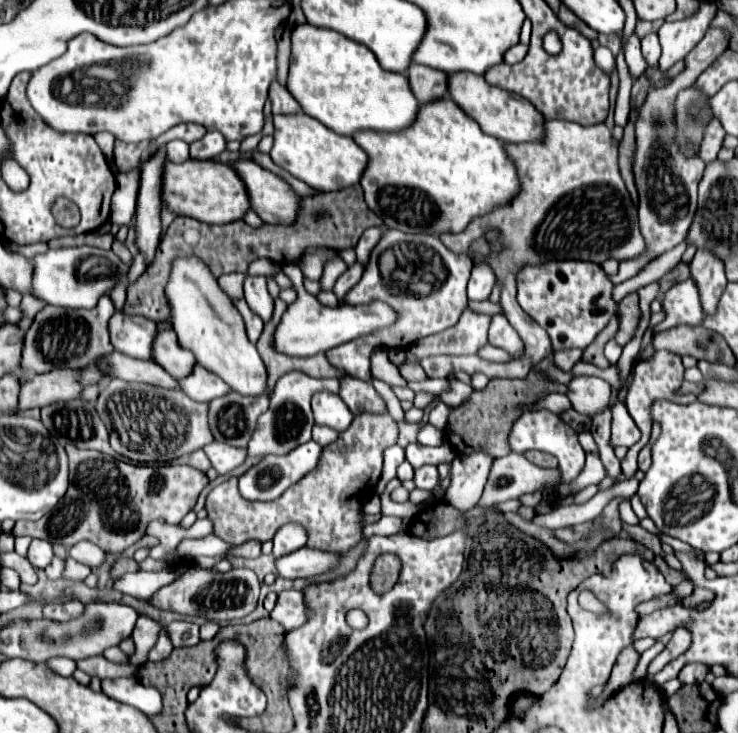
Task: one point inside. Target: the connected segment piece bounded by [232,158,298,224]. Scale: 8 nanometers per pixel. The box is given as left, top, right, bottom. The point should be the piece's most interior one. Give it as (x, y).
(271, 198)

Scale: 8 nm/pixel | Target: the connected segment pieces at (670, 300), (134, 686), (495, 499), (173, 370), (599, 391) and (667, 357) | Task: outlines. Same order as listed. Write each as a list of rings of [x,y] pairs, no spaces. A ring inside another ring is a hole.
[[[692,280],[680,282],[678,286],[672,286],[664,294],[664,320],[658,324],[660,330],[670,330],[680,324],[688,326],[698,326],[702,322],[702,306],[698,298],[698,290]]]
[[[116,678],[116,680],[102,680],[102,692],[116,702],[134,706],[144,714],[152,716],[162,710],[162,696],[156,688],[144,686],[134,678]]]
[[[508,454],[494,460],[480,506],[490,506],[520,498],[522,494],[554,488],[562,482],[558,468],[540,468],[520,454]]]
[[[172,328],[158,330],[152,342],[152,360],[160,364],[170,376],[184,378],[194,368],[194,354],[178,344],[178,336]]]
[[[580,376],[568,384],[568,398],[576,412],[594,418],[612,402],[612,386],[596,376]]]
[[[660,350],[660,352],[654,352],[654,356],[638,362],[636,366],[636,376],[634,376],[634,382],[630,384],[628,388],[628,398],[626,398],[626,408],[630,412],[630,416],[634,418],[636,426],[640,428],[642,432],[642,438],[638,444],[634,444],[628,454],[622,458],[622,474],[626,476],[626,480],[630,480],[636,472],[638,472],[638,452],[648,444],[650,440],[650,430],[652,430],[652,414],[650,414],[650,408],[656,400],[670,400],[670,402],[678,402],[678,404],[690,404],[696,400],[694,394],[682,394],[680,392],[680,386],[682,386],[682,376],[684,376],[684,366],[680,362],[680,356],[678,354],[672,354],[668,350]]]

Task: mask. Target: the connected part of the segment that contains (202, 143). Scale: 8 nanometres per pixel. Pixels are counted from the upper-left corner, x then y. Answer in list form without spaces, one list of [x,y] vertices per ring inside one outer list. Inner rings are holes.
[[[208,132],[202,140],[190,144],[190,158],[216,158],[226,150],[226,140],[220,132]]]

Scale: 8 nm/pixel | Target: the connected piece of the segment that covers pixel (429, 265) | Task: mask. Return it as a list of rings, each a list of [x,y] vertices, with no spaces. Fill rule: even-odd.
[[[388,230],[386,236],[372,250],[362,280],[344,296],[342,302],[350,306],[360,306],[380,300],[392,306],[398,318],[388,328],[376,330],[374,334],[362,338],[354,338],[352,342],[328,350],[328,362],[354,378],[368,380],[370,354],[376,348],[408,350],[420,338],[452,328],[458,322],[464,306],[468,304],[466,284],[472,266],[474,264],[466,254],[450,252],[440,242],[440,238],[432,234],[404,234],[400,230]]]

